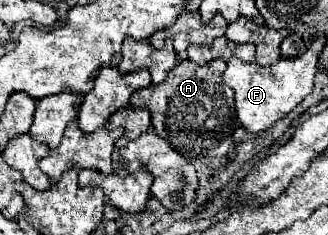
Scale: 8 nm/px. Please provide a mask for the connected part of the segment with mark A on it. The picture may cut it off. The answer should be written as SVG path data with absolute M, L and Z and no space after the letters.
M224 59L198 67L192 61L180 61L156 87L136 91L130 107L144 107L152 115L154 133L168 139L172 147L184 157L212 157L224 155L232 143L232 135L240 122L237 119L234 93L224 85L222 73L226 71Z

